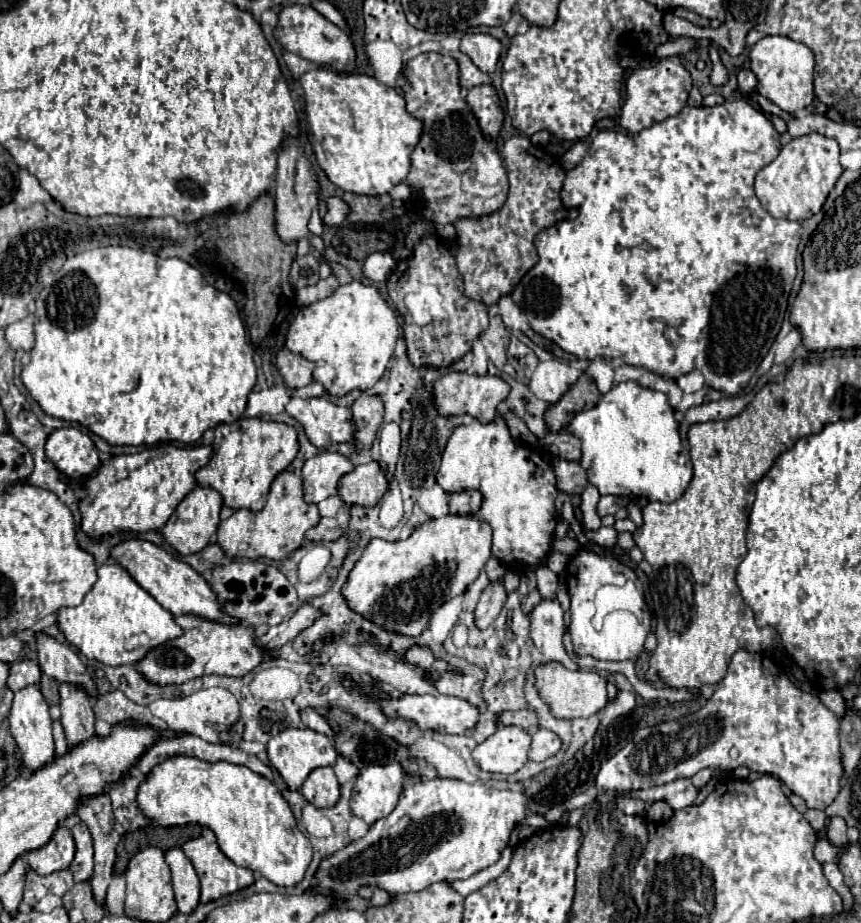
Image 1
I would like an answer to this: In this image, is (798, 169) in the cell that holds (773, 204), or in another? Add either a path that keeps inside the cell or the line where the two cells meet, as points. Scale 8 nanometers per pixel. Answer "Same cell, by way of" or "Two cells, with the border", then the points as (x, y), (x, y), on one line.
Same cell, by way of (791, 181), (796, 169)

